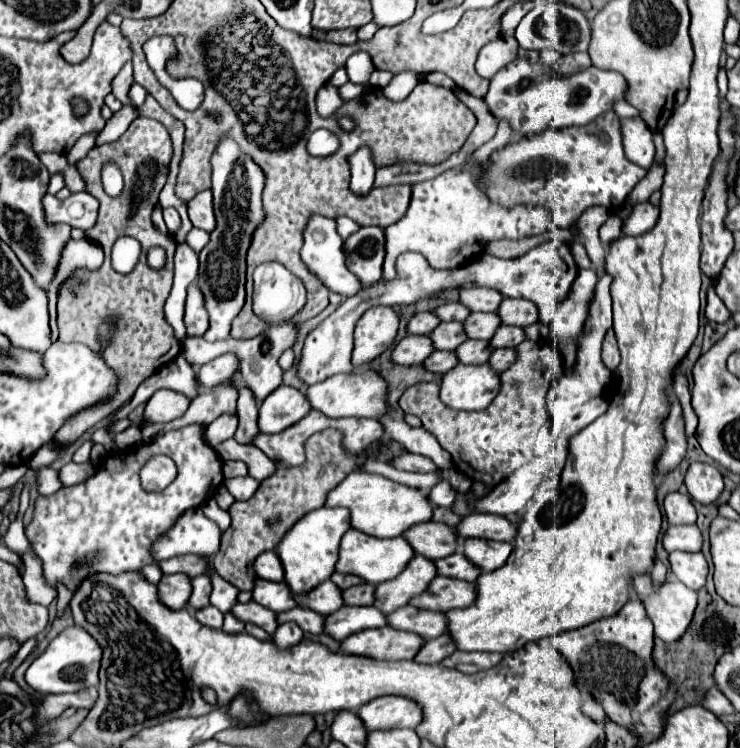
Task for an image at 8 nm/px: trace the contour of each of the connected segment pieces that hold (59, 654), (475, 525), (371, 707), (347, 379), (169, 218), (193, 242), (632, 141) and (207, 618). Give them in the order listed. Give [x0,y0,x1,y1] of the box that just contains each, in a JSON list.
[[26,626,102,694],[454,514,516,542],[356,696,422,730],[304,370,388,418],[164,208,180,234],[186,228,210,252],[622,118,655,169],[194,606,224,630]]

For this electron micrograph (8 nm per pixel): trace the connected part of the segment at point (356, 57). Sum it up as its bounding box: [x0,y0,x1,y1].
[346,52,374,84]

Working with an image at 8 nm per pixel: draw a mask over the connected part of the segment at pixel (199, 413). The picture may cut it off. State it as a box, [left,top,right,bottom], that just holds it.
[142,380,236,442]

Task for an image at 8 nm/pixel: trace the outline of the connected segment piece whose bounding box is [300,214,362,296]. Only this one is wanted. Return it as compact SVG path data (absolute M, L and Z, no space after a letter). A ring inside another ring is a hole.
M312 214L310 222L306 224L306 230L304 230L304 244L302 244L300 256L302 256L302 262L306 264L306 268L310 268L316 274L316 278L320 278L322 284L330 292L336 292L340 296L352 296L352 292L358 292L362 288L362 284L358 284L358 280L354 280L354 274L344 264L342 238L336 232L336 220Z

